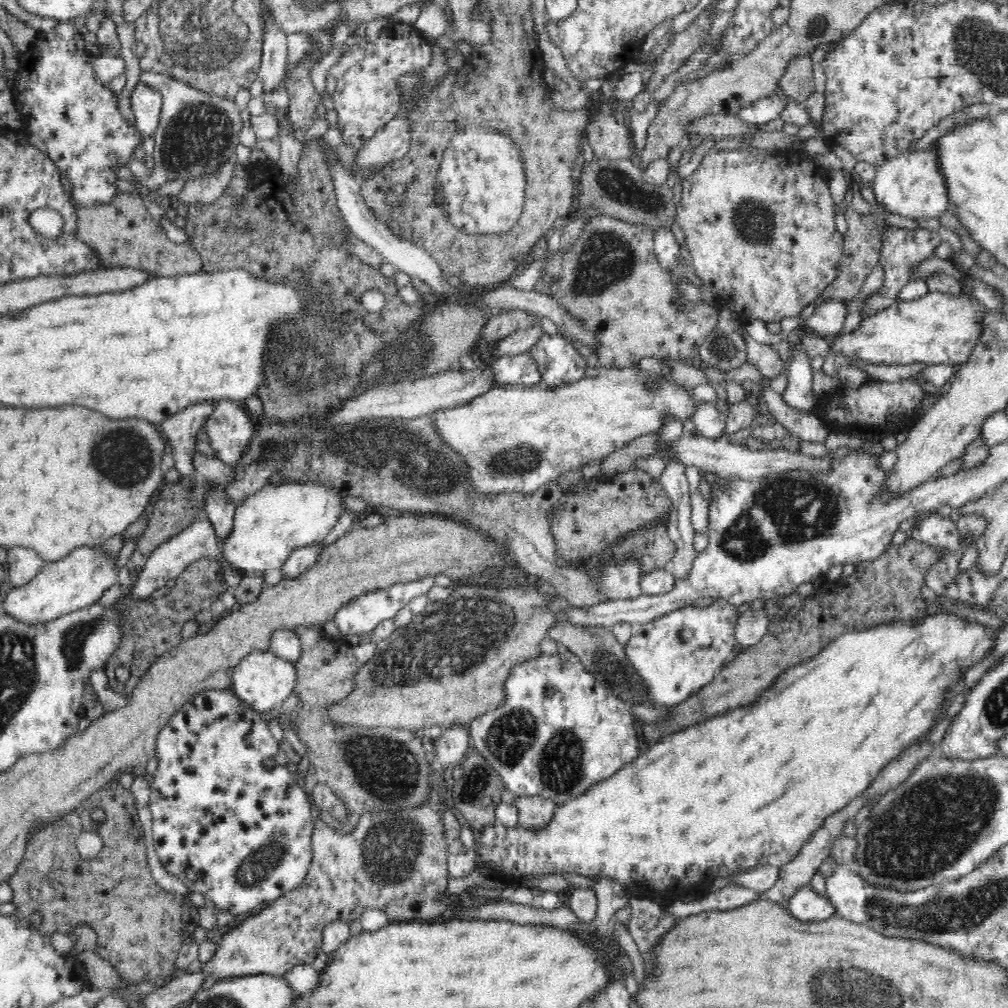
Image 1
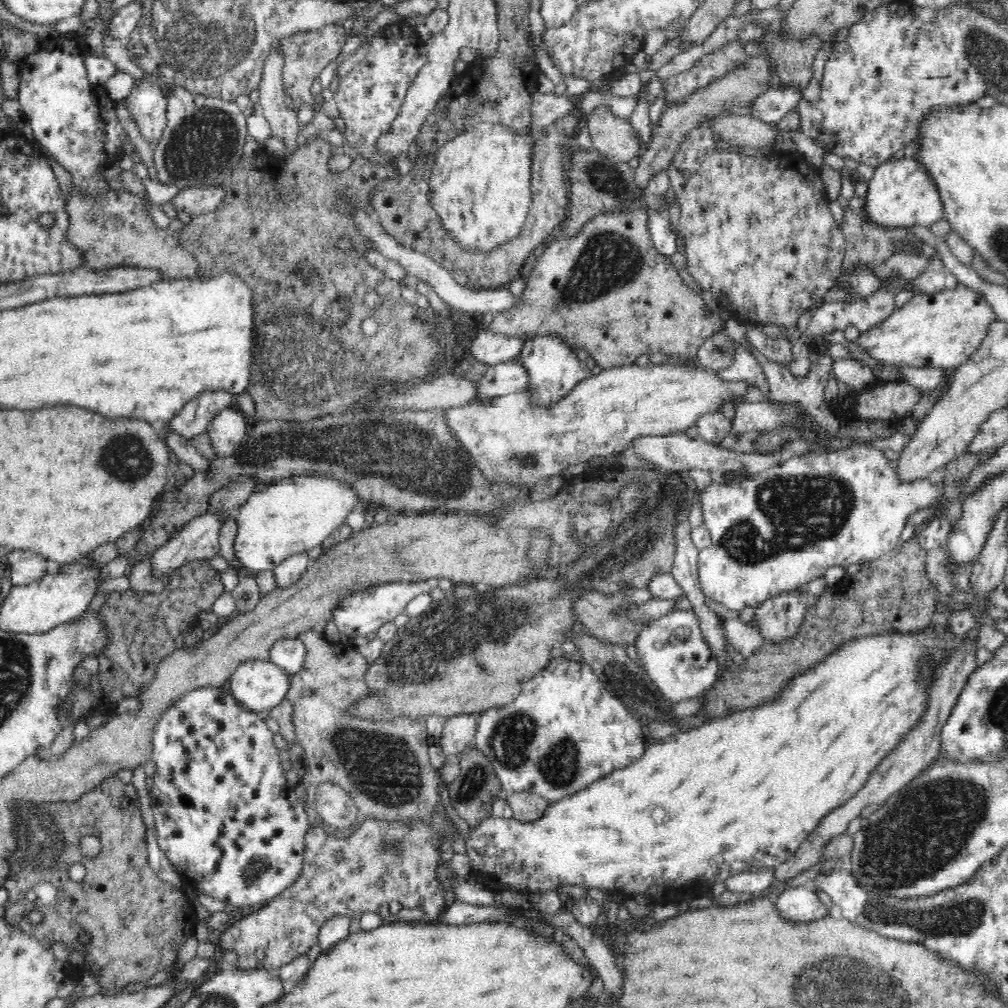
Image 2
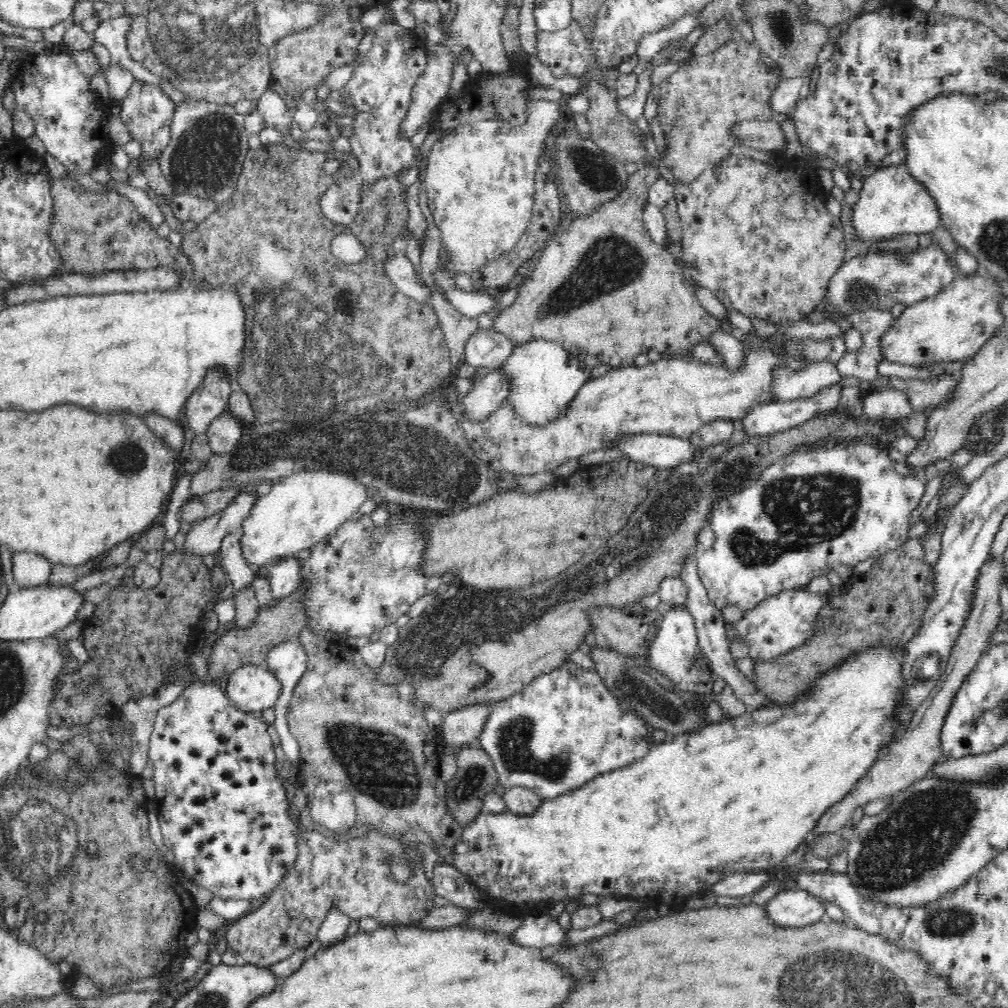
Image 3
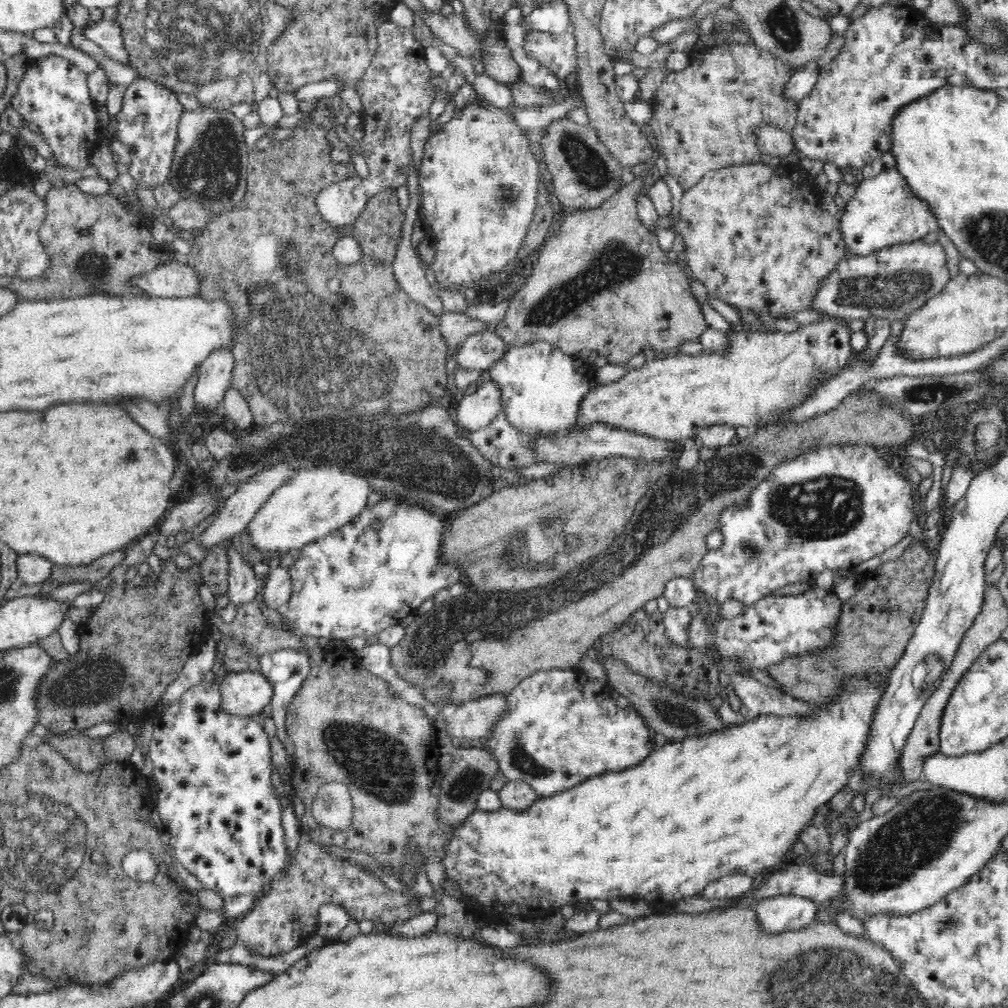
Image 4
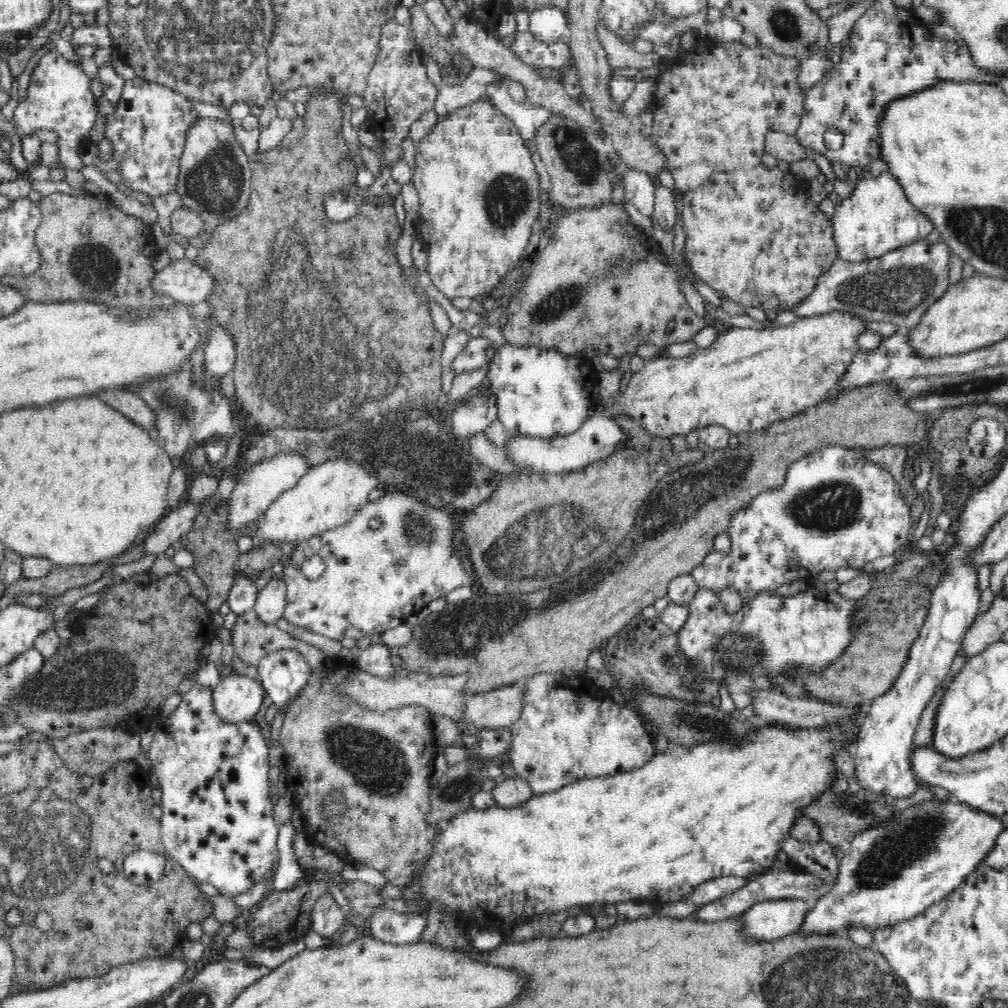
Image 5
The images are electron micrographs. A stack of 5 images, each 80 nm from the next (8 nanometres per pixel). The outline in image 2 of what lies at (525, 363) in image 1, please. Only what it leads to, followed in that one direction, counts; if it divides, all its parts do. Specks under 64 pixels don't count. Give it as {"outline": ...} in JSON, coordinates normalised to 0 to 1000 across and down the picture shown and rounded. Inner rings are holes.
{"outline":[[[514,354],[486,363],[475,377],[475,390],[472,396],[511,390],[524,386],[526,370]]]}

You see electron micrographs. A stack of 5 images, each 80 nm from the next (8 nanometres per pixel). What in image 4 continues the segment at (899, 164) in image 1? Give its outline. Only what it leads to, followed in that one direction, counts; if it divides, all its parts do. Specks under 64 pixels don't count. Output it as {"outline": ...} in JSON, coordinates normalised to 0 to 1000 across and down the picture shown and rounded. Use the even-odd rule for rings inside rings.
{"outline":[[[891,166],[876,168],[865,177],[852,177],[839,210],[832,212],[834,228],[841,251],[845,254],[860,253],[885,243],[905,241],[923,230],[929,230],[932,219],[919,197],[911,195],[901,184]]]}

